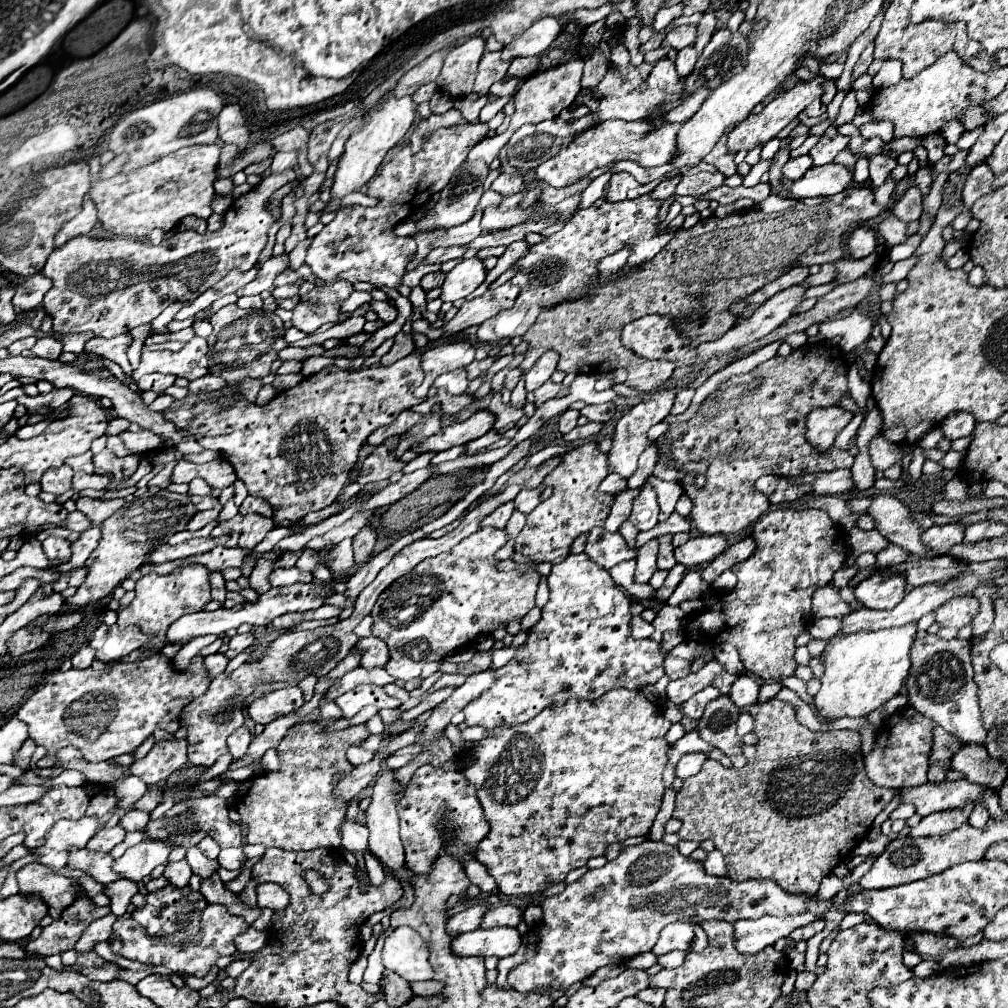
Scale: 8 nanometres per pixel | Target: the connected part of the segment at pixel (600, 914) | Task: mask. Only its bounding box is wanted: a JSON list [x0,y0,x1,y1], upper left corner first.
[508,840,836,992]

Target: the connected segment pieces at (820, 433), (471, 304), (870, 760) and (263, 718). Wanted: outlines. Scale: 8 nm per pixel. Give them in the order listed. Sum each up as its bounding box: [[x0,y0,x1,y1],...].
[[806,407,853,450],[442,282,520,338],[864,708,934,790],[248,686,304,724]]

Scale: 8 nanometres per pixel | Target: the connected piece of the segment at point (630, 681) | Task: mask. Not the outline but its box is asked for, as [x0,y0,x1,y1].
[464,554,664,730]

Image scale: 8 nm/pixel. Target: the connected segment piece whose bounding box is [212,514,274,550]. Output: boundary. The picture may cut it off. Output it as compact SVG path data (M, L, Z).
M236 514L236 518L218 522L212 530L212 536L222 536L228 532L240 532L242 534L242 548L256 548L256 544L262 542L262 538L274 528L274 520L260 516L260 514Z

